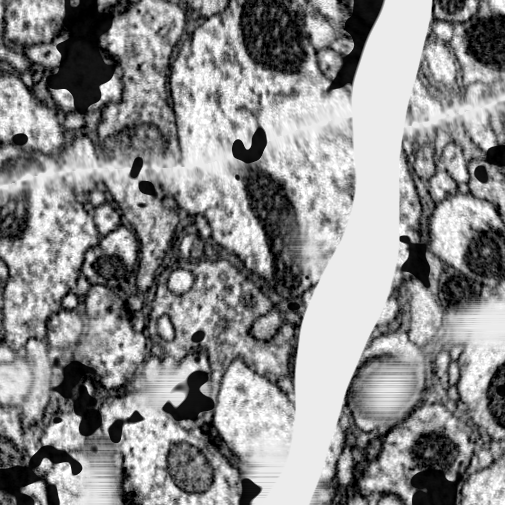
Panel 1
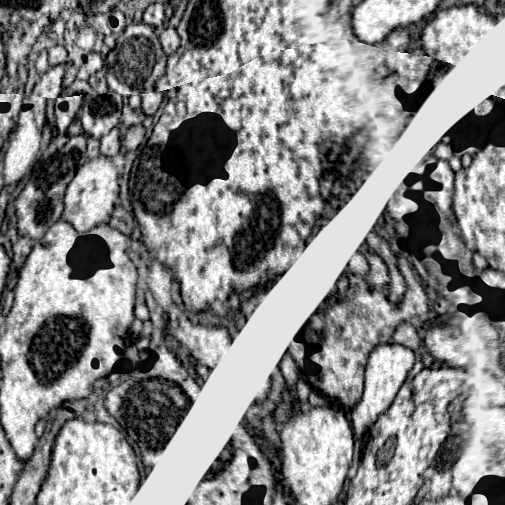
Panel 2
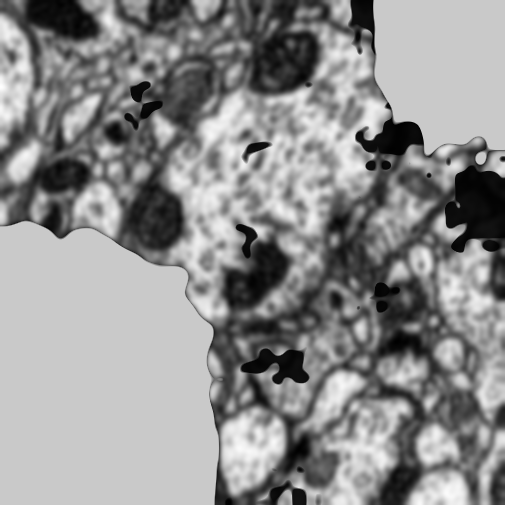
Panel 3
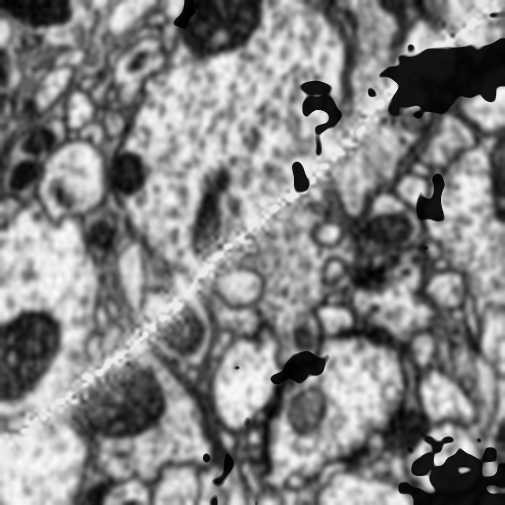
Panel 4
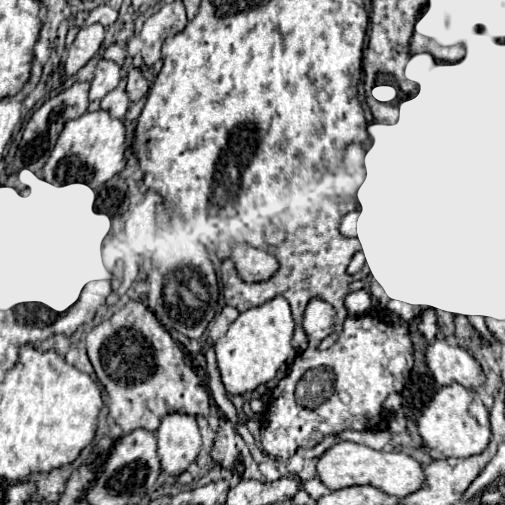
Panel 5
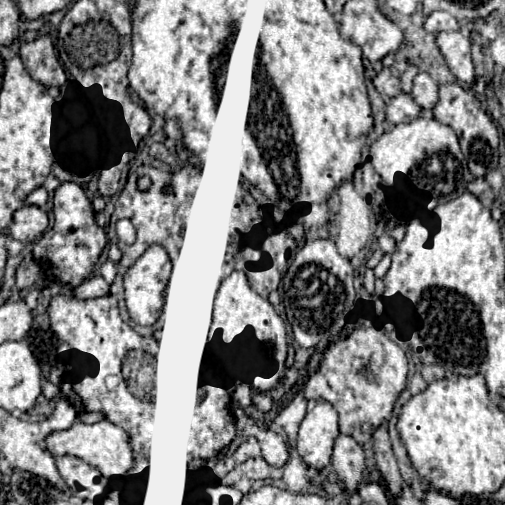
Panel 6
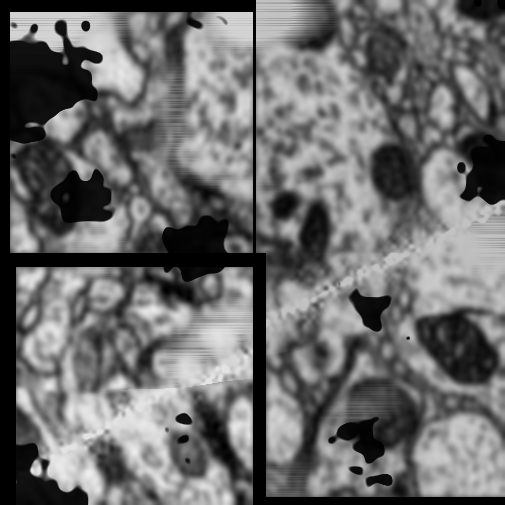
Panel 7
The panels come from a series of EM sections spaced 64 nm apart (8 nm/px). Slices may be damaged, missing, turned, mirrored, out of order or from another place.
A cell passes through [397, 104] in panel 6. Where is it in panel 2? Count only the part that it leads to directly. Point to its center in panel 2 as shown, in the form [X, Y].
[109, 145]

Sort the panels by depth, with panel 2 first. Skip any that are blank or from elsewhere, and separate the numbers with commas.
2, 3, 7, 4, 5, 1, 6

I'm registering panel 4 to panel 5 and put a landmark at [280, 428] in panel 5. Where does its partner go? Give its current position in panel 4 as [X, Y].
[276, 460]

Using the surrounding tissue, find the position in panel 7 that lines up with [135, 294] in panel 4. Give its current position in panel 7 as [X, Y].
[372, 291]

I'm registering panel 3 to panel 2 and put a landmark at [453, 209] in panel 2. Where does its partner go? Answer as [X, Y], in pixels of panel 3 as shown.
[432, 291]

